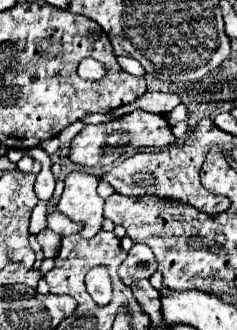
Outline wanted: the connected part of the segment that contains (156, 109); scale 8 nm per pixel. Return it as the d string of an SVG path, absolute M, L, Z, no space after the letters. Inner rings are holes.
M145 91L137 101L129 103L129 105L123 105L115 111L111 111L113 117L123 117L135 109L143 109L143 111L149 111L149 113L155 113L155 115L165 115L169 113L173 107L177 107L181 103L179 95L171 95L171 93L157 93L157 91Z

